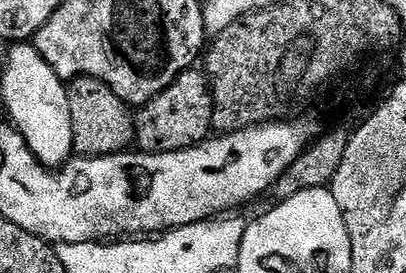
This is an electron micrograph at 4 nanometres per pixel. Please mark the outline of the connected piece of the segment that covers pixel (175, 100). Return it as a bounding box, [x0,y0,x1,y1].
[135,70,212,155]

